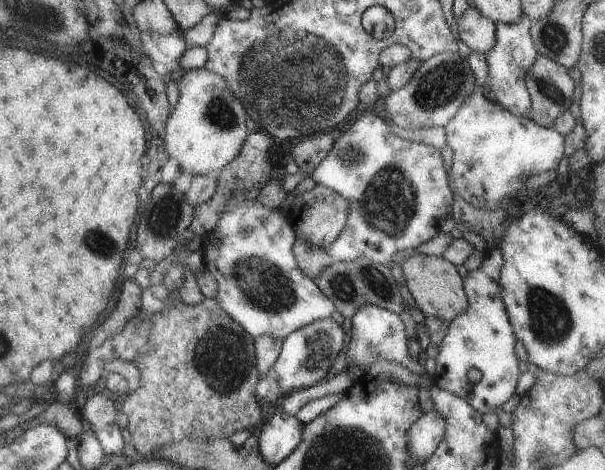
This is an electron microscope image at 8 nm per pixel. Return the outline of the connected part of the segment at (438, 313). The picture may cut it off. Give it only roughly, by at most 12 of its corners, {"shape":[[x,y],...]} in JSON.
{"shape":[[408,252],[400,267],[424,317],[465,311],[463,278],[441,256]]}

